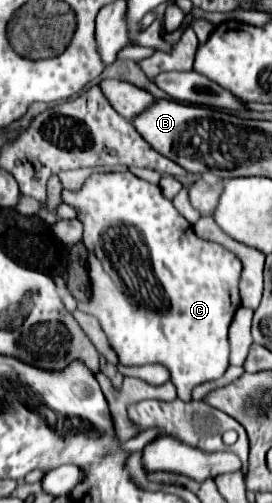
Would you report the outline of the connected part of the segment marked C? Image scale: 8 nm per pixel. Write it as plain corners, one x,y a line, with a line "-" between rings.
126,171
126,173
92,173
78,191
64,189
62,191
62,201
78,211
78,219
84,225
82,241
88,249
88,277
90,277
90,293
92,295
86,303
78,303
78,309
88,313
88,315
94,315
100,321
100,325
102,325
102,329
108,337
110,347
118,355
118,361
122,365
148,365
148,363
164,365
170,373
170,381
178,389
178,397
184,399
184,401
192,399
190,391
196,385
222,377
222,373
228,367
228,327
230,327
230,321
232,321
236,309
240,307
240,295
238,295
238,279
240,279
240,271
242,271
240,259
222,245
198,239
192,231
192,225
174,209
172,201
168,201
162,195
160,187
152,185
144,179
138,179
130,171

